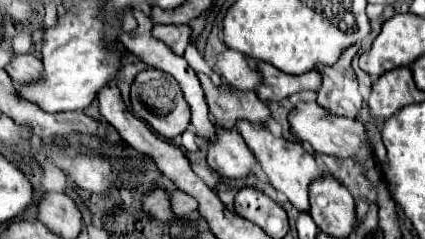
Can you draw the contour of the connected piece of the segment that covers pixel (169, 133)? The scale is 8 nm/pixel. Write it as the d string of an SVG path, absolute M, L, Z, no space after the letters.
M149 67L137 75L131 87L131 105L133 105L133 113L145 123L149 123L149 127L165 139L173 139L189 127L189 107L185 105L177 81L159 69Z

